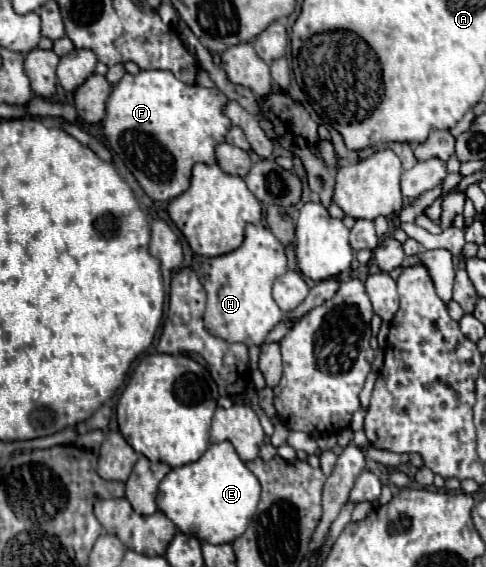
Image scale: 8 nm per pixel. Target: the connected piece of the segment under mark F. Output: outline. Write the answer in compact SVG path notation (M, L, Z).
M140 70L136 76L124 74L124 78L112 88L106 102L106 118L102 122L104 136L110 150L126 164L134 174L138 184L152 200L172 200L180 196L190 184L190 170L196 162L214 164L214 146L224 142L224 134L230 130L232 122L224 114L228 98L218 88L186 86L166 70Z

